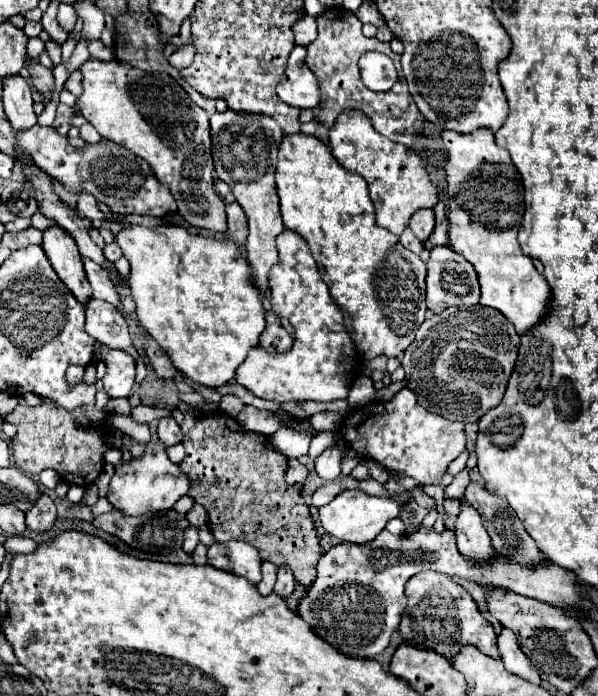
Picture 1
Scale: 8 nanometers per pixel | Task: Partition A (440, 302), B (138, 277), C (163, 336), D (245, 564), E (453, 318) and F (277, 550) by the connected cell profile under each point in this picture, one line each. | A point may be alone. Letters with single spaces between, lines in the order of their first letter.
A
B C
D
E
F

